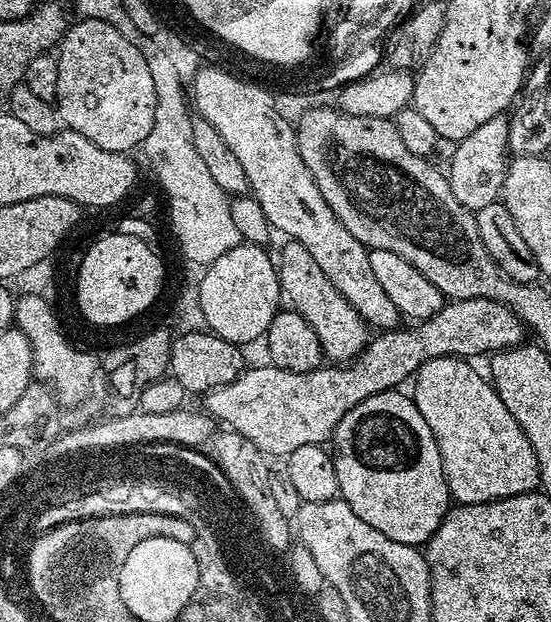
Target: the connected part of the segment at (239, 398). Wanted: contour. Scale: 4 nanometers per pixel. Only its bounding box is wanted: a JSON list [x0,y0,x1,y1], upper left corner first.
[204,298,527,456]

